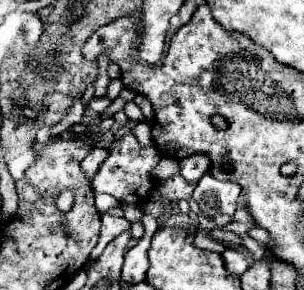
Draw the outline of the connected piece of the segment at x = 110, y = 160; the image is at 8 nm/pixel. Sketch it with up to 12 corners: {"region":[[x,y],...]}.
{"region":[[132,132],[116,138],[94,192],[146,204],[162,156]]}

